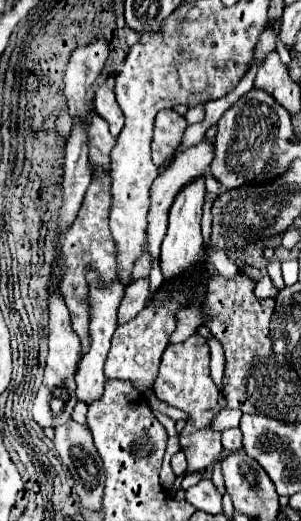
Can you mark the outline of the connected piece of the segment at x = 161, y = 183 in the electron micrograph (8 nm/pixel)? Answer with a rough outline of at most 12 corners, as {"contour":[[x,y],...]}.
{"contour":[[206,141],[186,149],[150,189],[146,245],[154,267],[150,295],[164,281],[160,241],[176,193],[208,171],[214,157]]}

